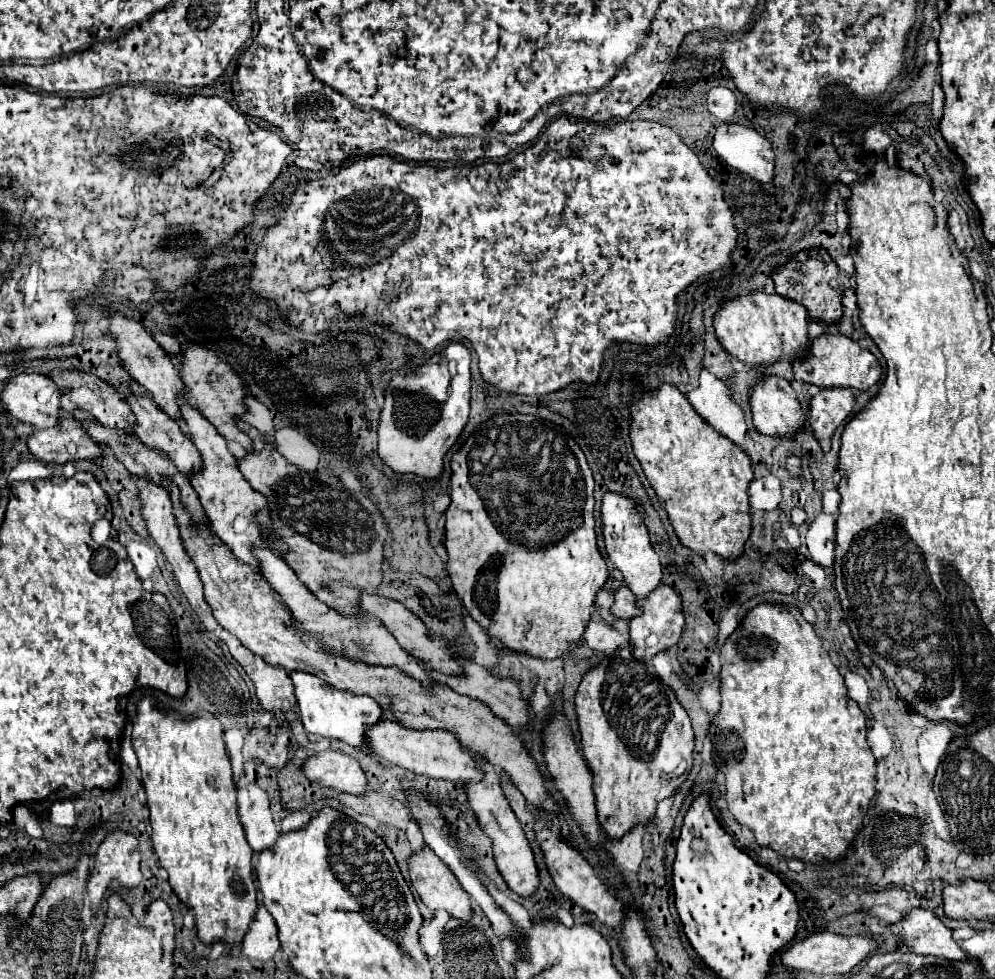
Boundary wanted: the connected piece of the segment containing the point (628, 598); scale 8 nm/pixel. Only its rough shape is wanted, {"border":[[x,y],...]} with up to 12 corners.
{"border":[[621,586],[611,614],[623,620],[641,614],[637,600]]}

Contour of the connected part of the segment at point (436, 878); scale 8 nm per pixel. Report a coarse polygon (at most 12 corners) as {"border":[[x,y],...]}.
{"border":[[425,846],[409,858],[411,884],[427,908],[461,922],[473,906],[451,870]]}

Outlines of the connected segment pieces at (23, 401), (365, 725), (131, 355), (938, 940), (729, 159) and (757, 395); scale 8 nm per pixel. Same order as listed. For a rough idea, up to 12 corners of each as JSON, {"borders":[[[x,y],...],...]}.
{"borders":[[[17,374],[1,392],[15,418],[59,426],[65,392],[43,374]],[[291,672],[307,732],[373,756],[367,730],[385,712],[371,696]],[[111,318],[125,370],[181,420],[185,384],[169,354],[135,320]],[[911,910],[889,930],[921,956],[965,960],[931,910]],[[723,124],[713,146],[731,168],[773,180],[773,150],[759,132]],[[779,376],[751,390],[753,426],[793,438],[807,422]]]}

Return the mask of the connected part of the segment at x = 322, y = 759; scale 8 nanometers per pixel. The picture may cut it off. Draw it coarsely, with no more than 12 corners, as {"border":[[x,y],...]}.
{"border":[[341,752],[311,754],[311,782],[363,796],[369,782],[359,762]]}

